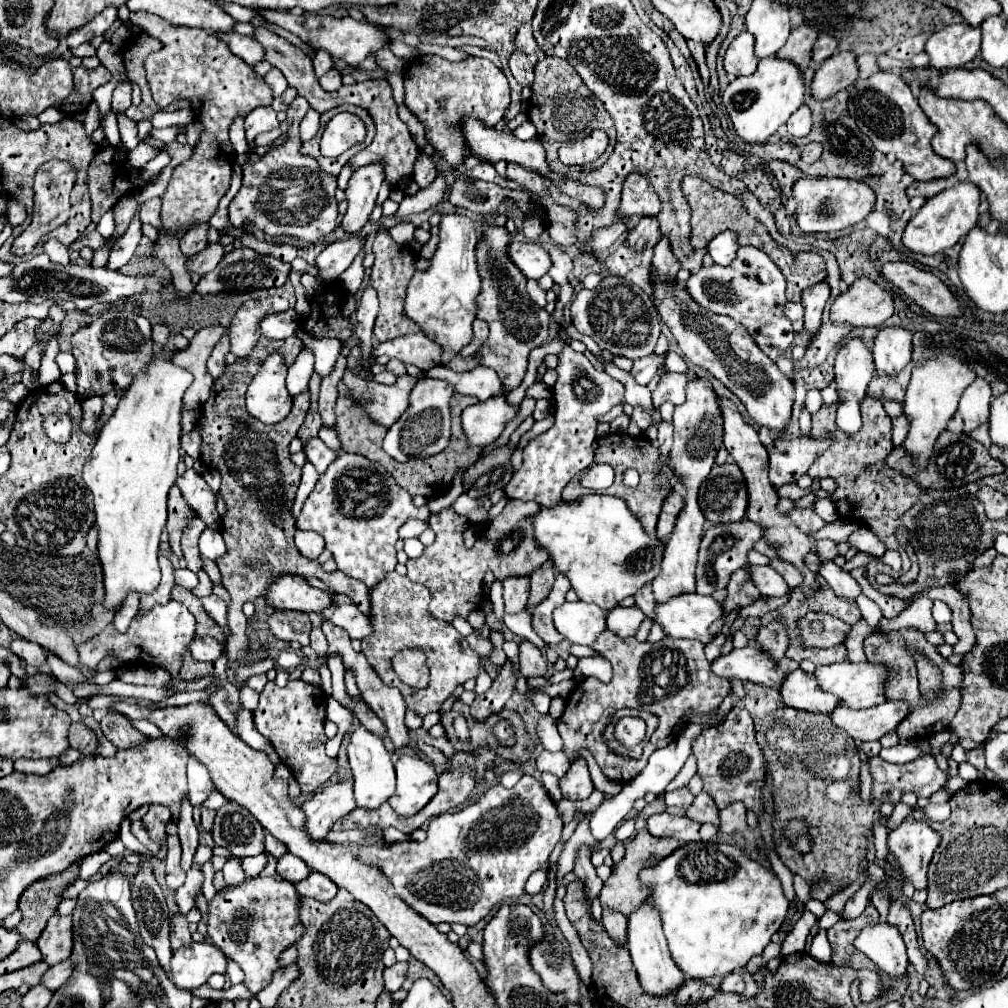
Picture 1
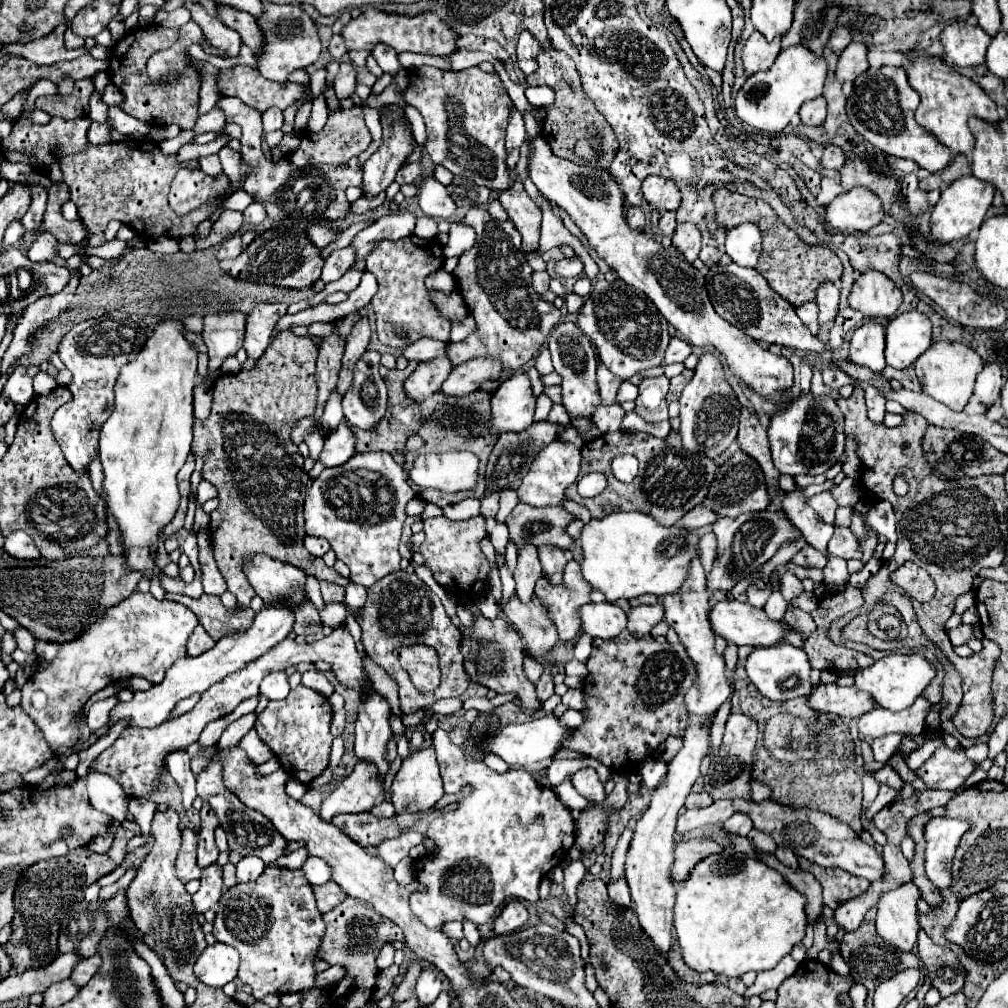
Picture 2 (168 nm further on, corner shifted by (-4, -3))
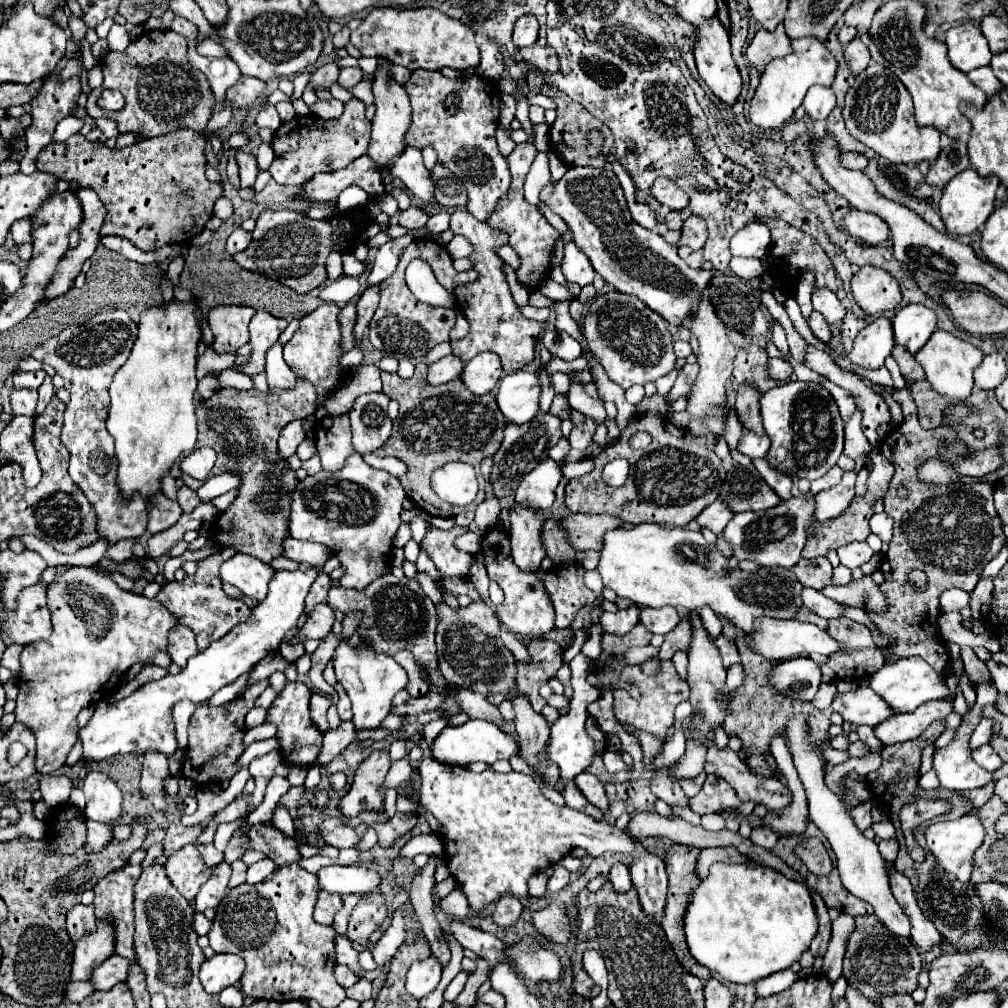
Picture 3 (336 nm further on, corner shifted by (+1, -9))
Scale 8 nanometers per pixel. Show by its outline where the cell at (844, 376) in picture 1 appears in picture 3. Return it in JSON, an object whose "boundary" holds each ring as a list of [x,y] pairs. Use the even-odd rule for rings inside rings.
{"boundary":[[[878,317],[858,333],[854,349],[844,357],[862,367],[878,369],[884,365],[884,359],[892,353],[892,349],[894,349],[892,321],[886,317]]]}

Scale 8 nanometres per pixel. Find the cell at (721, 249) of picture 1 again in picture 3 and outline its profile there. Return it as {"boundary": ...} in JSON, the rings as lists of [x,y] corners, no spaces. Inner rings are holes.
{"boundary":[[[748,223],[740,229],[730,243],[730,251],[736,257],[762,257],[770,247],[770,229],[764,223]]]}

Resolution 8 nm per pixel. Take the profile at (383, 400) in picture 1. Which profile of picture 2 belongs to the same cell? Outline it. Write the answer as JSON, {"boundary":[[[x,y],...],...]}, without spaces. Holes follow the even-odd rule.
{"boundary":[[[431,359],[419,363],[417,369],[405,381],[405,393],[411,401],[425,401],[433,393],[439,391],[439,385],[451,373],[449,359]]]}

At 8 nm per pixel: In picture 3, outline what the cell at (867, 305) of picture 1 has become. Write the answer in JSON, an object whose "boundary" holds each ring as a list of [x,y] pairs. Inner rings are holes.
{"boundary":[[[874,265],[860,267],[852,277],[852,295],[868,315],[896,309],[902,301],[898,281],[886,269]]]}

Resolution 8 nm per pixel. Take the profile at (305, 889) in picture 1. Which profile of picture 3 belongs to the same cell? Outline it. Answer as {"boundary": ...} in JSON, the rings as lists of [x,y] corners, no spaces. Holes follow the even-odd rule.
{"boundary":[[[320,891],[318,893],[318,903],[314,907],[314,919],[320,925],[332,925],[332,919],[340,909],[342,909],[342,897],[340,895]]]}

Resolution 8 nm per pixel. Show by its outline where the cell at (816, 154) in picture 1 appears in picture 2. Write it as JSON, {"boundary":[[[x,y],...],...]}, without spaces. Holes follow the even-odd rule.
{"boundary":[[[827,145],[827,147],[823,149],[821,165],[823,165],[825,169],[839,169],[839,167],[843,165],[843,161],[845,161],[845,155],[843,155],[843,151],[839,151],[837,147]]]}

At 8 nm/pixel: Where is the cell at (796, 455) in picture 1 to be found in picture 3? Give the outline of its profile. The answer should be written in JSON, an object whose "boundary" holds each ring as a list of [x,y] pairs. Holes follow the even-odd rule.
{"boundary":[[[786,381],[760,397],[760,413],[772,445],[768,459],[782,473],[794,471],[798,477],[814,481],[838,463],[844,445],[844,421],[832,395],[818,383]]]}

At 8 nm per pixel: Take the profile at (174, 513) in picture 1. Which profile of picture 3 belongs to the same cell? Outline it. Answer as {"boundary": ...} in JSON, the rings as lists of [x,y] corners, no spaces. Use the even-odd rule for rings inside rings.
{"boundary":[[[158,493],[152,497],[150,501],[150,515],[148,515],[148,531],[154,535],[154,533],[160,533],[168,527],[172,527],[178,517],[182,515],[180,507],[176,501],[168,499],[164,493]]]}

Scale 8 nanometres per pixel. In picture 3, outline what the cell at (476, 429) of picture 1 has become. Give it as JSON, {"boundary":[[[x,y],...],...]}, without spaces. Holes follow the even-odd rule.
{"boundary":[[[516,371],[500,379],[496,401],[510,423],[528,423],[540,411],[540,391],[538,373]]]}

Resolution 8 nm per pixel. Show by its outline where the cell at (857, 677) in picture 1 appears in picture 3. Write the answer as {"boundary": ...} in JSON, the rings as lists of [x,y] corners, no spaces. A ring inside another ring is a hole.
{"boundary":[[[906,657],[896,663],[886,663],[880,671],[870,675],[870,687],[886,701],[894,711],[914,711],[922,703],[936,699],[950,699],[956,691],[950,691],[946,681],[922,659],[922,657]]]}

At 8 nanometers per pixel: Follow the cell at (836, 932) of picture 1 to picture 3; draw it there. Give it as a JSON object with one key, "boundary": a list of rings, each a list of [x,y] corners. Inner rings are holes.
{"boundary":[[[858,915],[856,929],[848,939],[846,955],[844,955],[844,977],[848,983],[854,983],[862,995],[870,1001],[878,999],[878,995],[888,993],[912,993],[918,985],[922,961],[918,949],[912,945],[910,937],[898,937],[882,927],[882,921],[876,915]]]}

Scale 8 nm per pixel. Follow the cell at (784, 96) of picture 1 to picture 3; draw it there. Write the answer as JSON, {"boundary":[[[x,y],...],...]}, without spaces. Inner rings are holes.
{"boundary":[[[816,37],[792,39],[792,47],[794,47],[794,51],[790,55],[770,61],[762,73],[756,95],[748,103],[748,119],[754,125],[760,125],[764,129],[780,129],[794,115],[798,105],[802,105],[806,91],[812,85],[830,87],[836,77],[838,63],[820,39],[816,39]]]}

